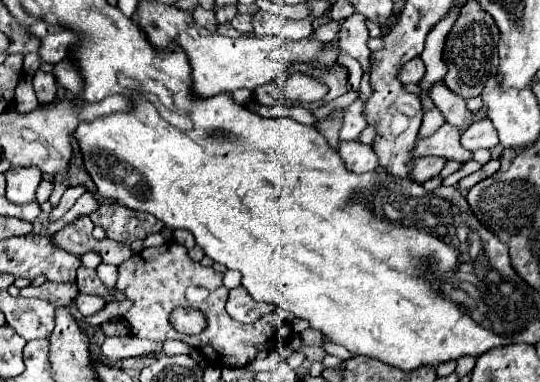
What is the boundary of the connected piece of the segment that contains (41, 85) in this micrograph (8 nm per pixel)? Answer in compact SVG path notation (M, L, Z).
M38 70L34 74L34 92L38 96L38 102L40 104L46 104L46 102L52 102L56 98L56 92L58 92L58 82L56 82L56 76L52 72L42 72Z

